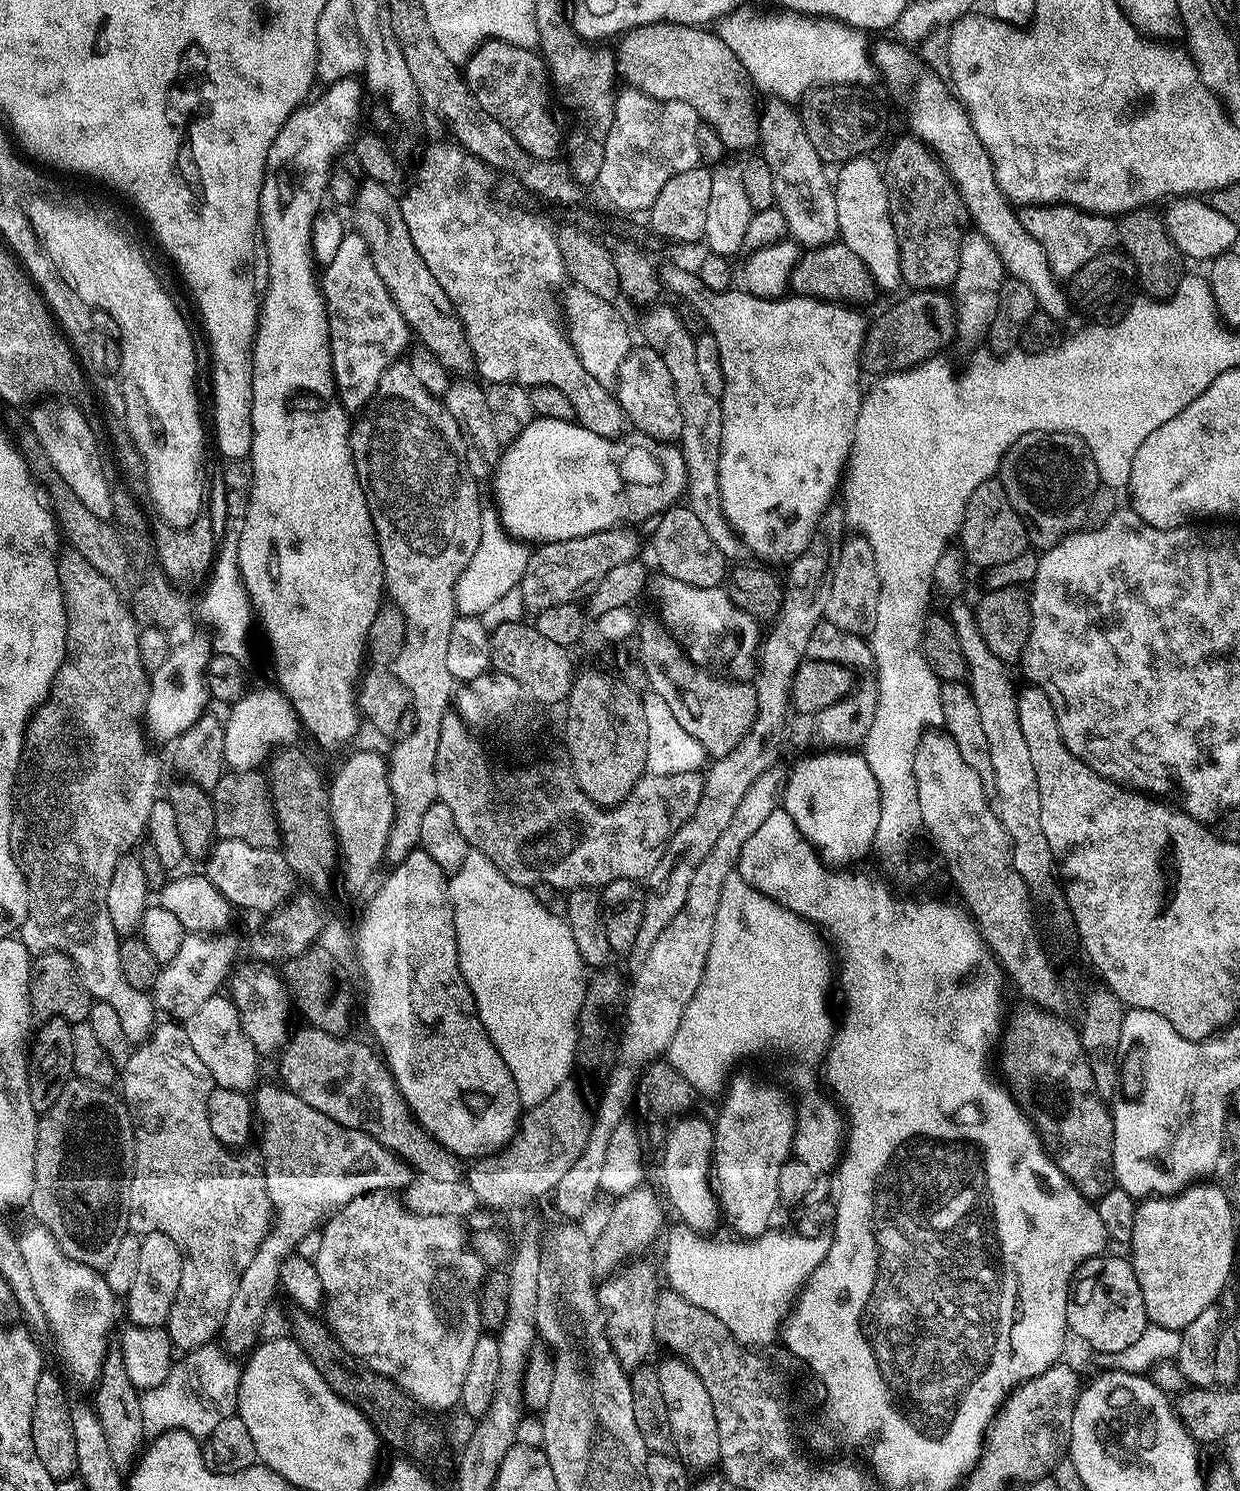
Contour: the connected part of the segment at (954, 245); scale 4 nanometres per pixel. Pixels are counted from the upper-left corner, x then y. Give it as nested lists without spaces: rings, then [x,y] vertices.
[[[905,134],[882,160],[884,181],[888,187],[888,213],[896,227],[898,250],[900,251],[900,279],[912,290],[948,290],[956,281],[960,247],[966,235],[968,211],[956,189],[956,183],[948,177],[948,172],[940,159],[932,153],[916,136]]]

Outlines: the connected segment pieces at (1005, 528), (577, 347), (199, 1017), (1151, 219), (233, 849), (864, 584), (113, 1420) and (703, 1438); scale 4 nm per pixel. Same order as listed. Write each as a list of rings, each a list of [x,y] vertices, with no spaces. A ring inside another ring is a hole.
[[[998,478],[982,482],[982,486],[978,486],[974,494],[970,494],[966,502],[964,520],[960,523],[959,540],[959,547],[967,563],[977,564],[980,570],[1002,566],[1002,562],[1011,562],[1023,552],[1029,551],[1028,531],[1024,529],[1018,510],[1010,506],[1010,498],[1006,498],[1006,490]]]
[[[569,287],[564,296],[564,320],[566,335],[573,350],[578,354],[582,366],[596,381],[602,382],[606,389],[615,389],[618,370],[626,358],[626,354],[634,346],[634,340],[628,333],[628,324],[624,316],[611,300],[598,298],[598,294],[590,294],[585,288]]]
[[[217,994],[206,998],[206,1002],[202,1002],[202,1006],[198,1006],[198,1010],[194,1010],[194,1014],[190,1014],[188,1019],[183,1021],[183,1025],[186,1038],[190,1038],[190,1046],[194,1046],[194,1054],[198,1054],[206,1070],[210,1070],[215,1087],[243,1093],[257,1087],[258,1053],[250,1038],[244,1033],[236,1005],[227,995]]]
[[[1151,207],[1136,208],[1125,212],[1118,220],[1119,247],[1132,261],[1135,279],[1145,288],[1147,295],[1153,300],[1167,301],[1178,290],[1182,278],[1186,274],[1185,257],[1178,246],[1168,237],[1168,229],[1164,227],[1161,213]],[[1125,248],[1125,249],[1124,249]]]
[[[217,839],[206,858],[208,881],[227,898],[230,905],[253,908],[263,914],[271,913],[287,901],[284,899],[292,888],[292,872],[281,852],[275,848],[258,849],[242,841]]]
[[[860,536],[852,539],[854,540],[848,540],[841,546],[840,557],[835,557],[830,577],[830,598],[826,602],[824,614],[831,624],[838,626],[838,630],[868,638],[874,630],[874,622],[878,622],[878,566],[874,562],[874,550],[870,550],[868,540]]]
[[[118,1348],[109,1349],[103,1364],[103,1374],[94,1392],[96,1396],[92,1404],[102,1425],[105,1441],[109,1443],[110,1456],[121,1472],[131,1471],[139,1461],[146,1435],[142,1422],[141,1393],[133,1386]]]
[[[668,1358],[664,1365],[656,1368],[656,1373],[658,1382],[662,1382],[662,1399],[666,1401],[666,1411],[670,1413],[670,1431],[674,1433],[676,1459],[681,1460],[684,1467],[693,1473],[711,1473],[711,1468],[715,1469],[720,1462],[718,1418],[714,1418],[714,1402],[710,1402],[710,1394],[706,1391],[706,1386],[702,1386],[702,1378],[698,1378],[698,1374],[694,1374],[694,1370],[679,1358]]]

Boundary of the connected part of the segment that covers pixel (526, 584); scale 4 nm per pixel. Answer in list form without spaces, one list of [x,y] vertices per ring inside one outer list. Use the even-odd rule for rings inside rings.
[[[618,526],[574,539],[539,545],[529,555],[520,583],[525,607],[537,612],[550,609],[551,606],[579,603],[615,566],[637,559],[640,538],[626,528],[629,527]]]

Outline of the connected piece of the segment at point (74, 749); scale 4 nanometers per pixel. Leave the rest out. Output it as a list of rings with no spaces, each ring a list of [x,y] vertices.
[[[68,550],[65,556],[63,553],[59,557],[56,572],[60,576],[60,589],[64,592],[64,609],[68,623],[68,654],[64,657],[64,664],[58,670],[52,683],[52,689],[48,691],[48,696],[29,716],[27,727],[24,729],[24,748],[20,752],[18,791],[14,796],[14,811],[10,826],[12,855],[16,857],[16,863],[19,864],[24,880],[28,883],[28,913],[19,930],[18,938],[24,943],[26,950],[33,954],[55,950],[71,956],[76,964],[77,972],[80,973],[80,981],[92,995],[93,1001],[101,1000],[114,1006],[114,1011],[122,1022],[122,1031],[126,1034],[126,1038],[134,1046],[139,1046],[151,1036],[152,1029],[156,1027],[158,1009],[148,992],[130,986],[130,982],[126,982],[126,978],[122,975],[122,966],[118,963],[118,950],[122,938],[114,930],[114,922],[110,922],[110,910],[106,910],[106,890],[110,890],[110,878],[114,878],[114,866],[118,866],[120,859],[129,850],[135,849],[147,833],[150,806],[154,806],[154,802],[158,798],[156,783],[160,780],[160,764],[156,761],[155,754],[148,752],[147,746],[144,745],[146,736],[142,731],[140,721],[144,714],[144,707],[148,704],[150,673],[142,666],[142,658],[138,654],[136,619],[132,617],[132,611],[126,603],[125,597],[123,600],[119,590],[112,585],[115,584],[113,577],[100,572],[75,550]]]

